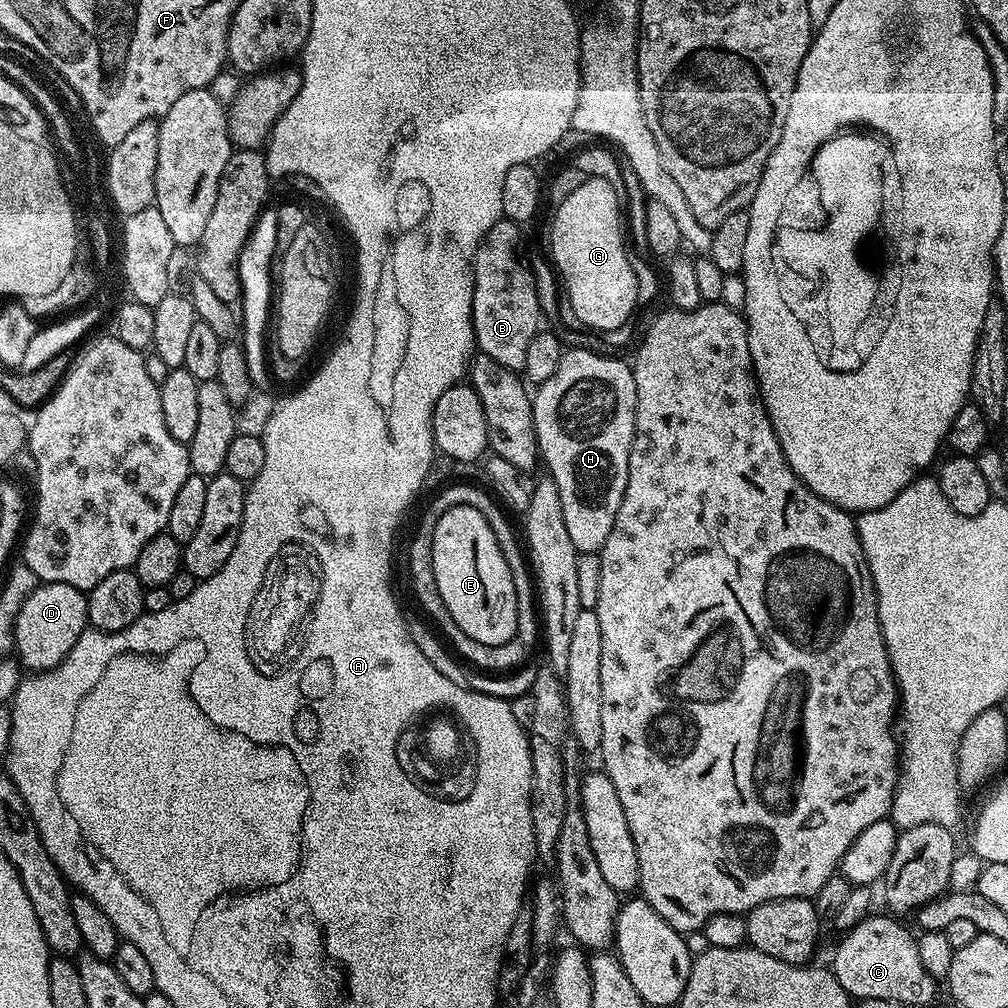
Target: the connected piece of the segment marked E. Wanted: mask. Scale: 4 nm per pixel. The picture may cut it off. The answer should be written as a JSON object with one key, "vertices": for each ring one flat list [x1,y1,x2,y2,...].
{"vertices":[[456,506,456,512,448,511,444,520,438,518,434,526,433,568,442,602,463,633,488,646,499,646,517,639,516,628,521,627,521,622,518,618,512,571,498,546,498,538,494,538,494,530,490,530,490,522,486,522,486,518,482,518,474,506]]}

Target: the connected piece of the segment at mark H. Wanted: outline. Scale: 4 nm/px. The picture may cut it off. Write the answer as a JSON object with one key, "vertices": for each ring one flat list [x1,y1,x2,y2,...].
{"vertices":[[584,348,565,351,555,374,535,389,532,413,540,460,548,466,550,479,558,486,570,542,574,542,577,553,599,552,606,538,610,538,610,526,614,526,618,506,622,506,626,494,630,450,636,436,636,387,631,367,612,356,599,356]]}

